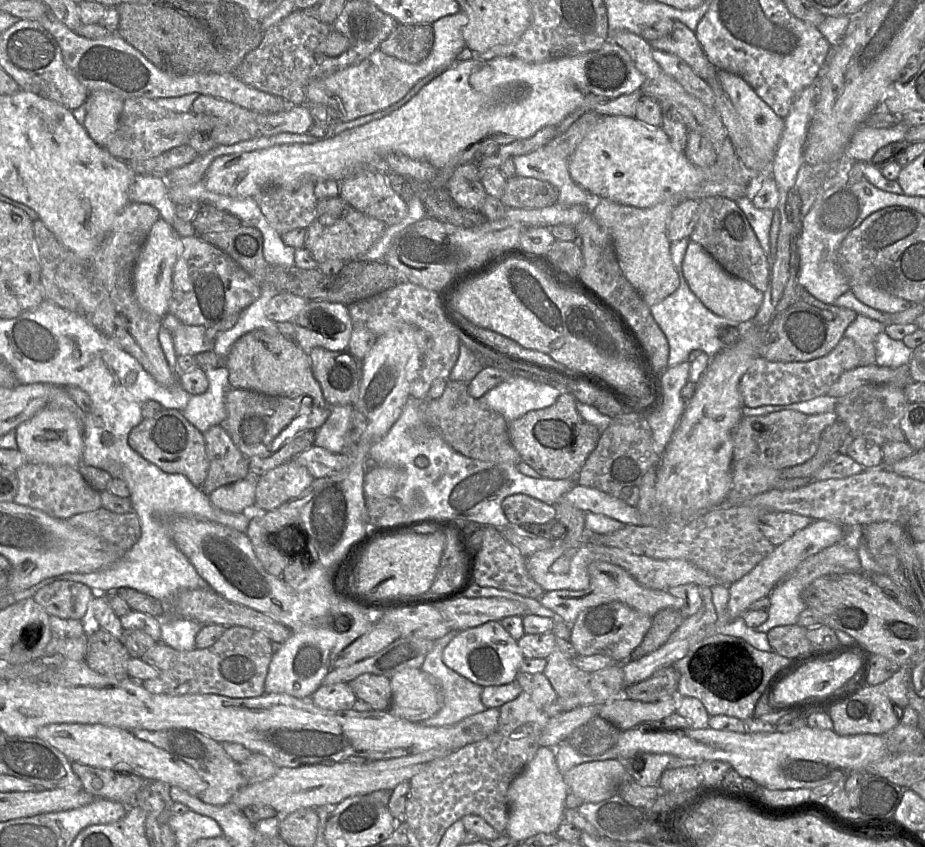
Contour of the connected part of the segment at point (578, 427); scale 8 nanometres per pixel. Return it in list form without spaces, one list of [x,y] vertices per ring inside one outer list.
[[[562,390],[555,403],[549,407],[531,410],[523,416],[508,423],[510,441],[519,453],[522,461],[538,472],[541,477],[549,479],[573,479],[577,483],[578,474],[589,455],[597,447],[601,431],[586,422],[576,409],[576,399],[568,390]]]

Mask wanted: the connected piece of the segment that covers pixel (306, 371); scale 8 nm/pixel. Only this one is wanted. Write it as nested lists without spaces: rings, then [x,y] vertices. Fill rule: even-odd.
[[[256,329],[244,334],[231,347],[225,365],[229,371],[230,387],[270,396],[310,400],[319,407],[327,406],[321,387],[313,375],[308,352],[281,333]]]

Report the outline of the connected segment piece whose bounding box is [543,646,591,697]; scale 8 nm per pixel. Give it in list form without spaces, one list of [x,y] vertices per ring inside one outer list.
[[[557,646],[546,659],[544,675],[547,677],[558,697],[568,697],[583,689],[590,674],[579,669]]]

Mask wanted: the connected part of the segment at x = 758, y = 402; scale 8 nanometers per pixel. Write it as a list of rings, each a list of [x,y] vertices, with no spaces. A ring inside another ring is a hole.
[[[843,337],[827,355],[806,362],[771,362],[757,356],[741,377],[739,391],[744,406],[749,408],[804,402],[826,396],[831,385],[859,362],[859,347],[848,337]]]

